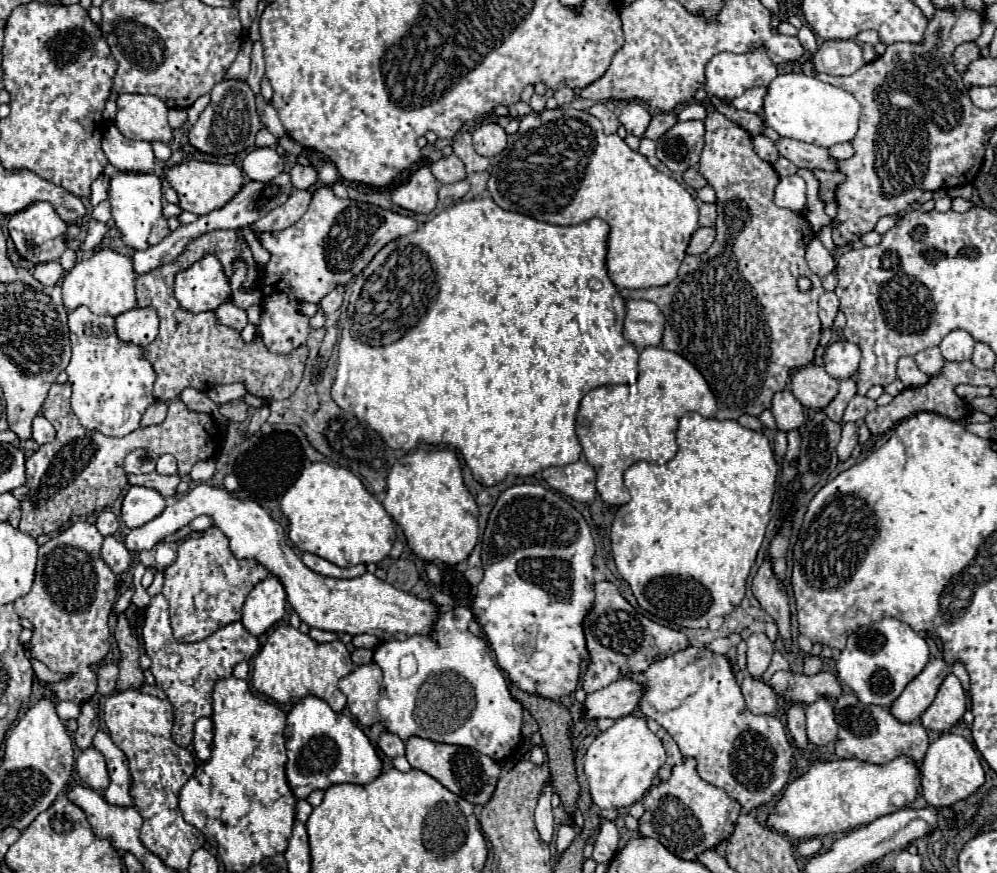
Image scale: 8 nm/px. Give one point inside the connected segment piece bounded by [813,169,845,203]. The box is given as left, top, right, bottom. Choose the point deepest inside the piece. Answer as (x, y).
(829, 180)

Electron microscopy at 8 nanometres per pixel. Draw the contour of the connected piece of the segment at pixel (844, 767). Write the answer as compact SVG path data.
M899 755L885 765L873 765L859 759L837 759L815 763L803 777L787 785L775 813L769 815L769 827L785 833L793 841L817 835L841 833L889 815L913 803L921 787L919 763L907 755Z

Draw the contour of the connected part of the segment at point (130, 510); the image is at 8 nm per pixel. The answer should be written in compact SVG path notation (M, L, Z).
M129 487L121 505L121 521L129 529L135 529L161 515L163 509L165 509L165 499L155 489Z

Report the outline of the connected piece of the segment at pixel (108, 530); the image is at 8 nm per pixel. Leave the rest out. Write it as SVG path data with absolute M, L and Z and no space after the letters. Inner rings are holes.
M103 511L103 513L99 513L99 517L97 517L97 531L101 533L101 535L113 535L115 531L117 531L117 527L119 527L119 521L117 521L117 517L111 513L111 511Z

